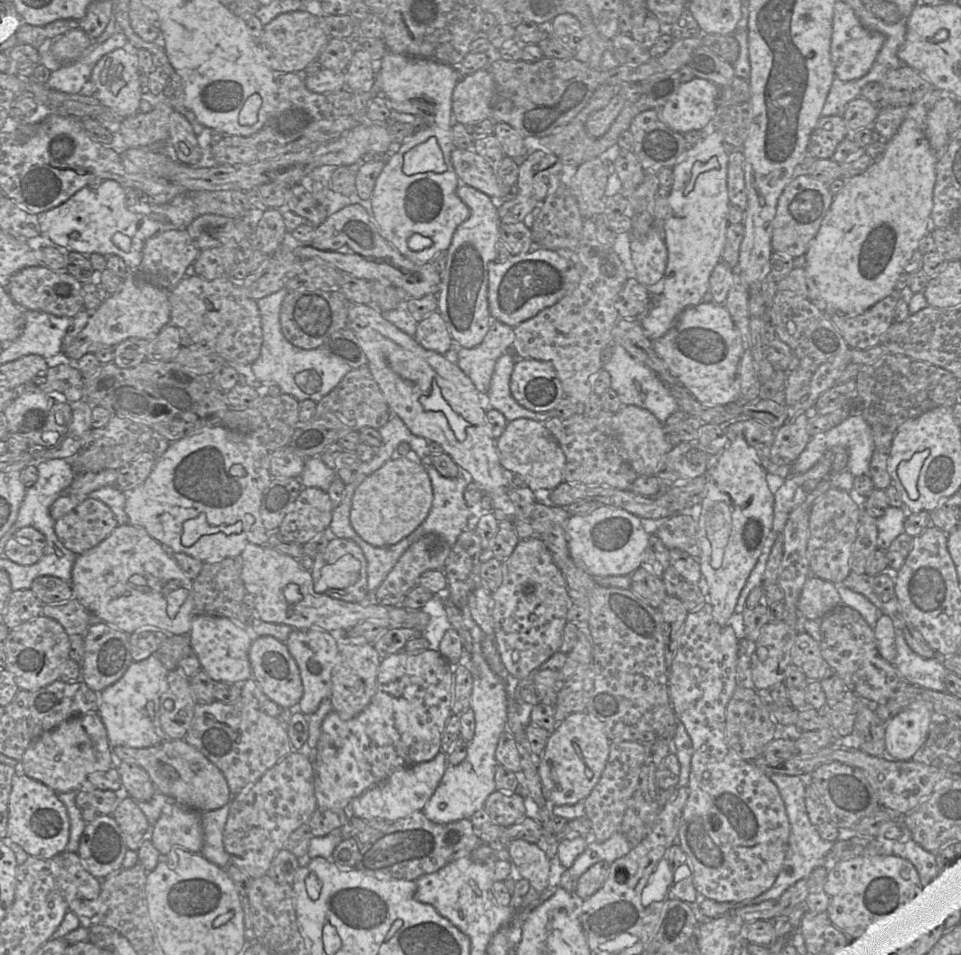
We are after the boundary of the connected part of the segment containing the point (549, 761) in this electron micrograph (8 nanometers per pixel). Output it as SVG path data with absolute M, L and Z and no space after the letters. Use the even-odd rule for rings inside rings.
M587 711L567 715L550 733L544 751L537 757L537 769L545 799L554 805L583 801L605 768L610 742L604 724L594 715Z

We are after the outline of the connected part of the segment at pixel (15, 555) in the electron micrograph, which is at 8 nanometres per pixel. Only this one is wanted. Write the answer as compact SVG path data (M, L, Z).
M23 527L8 540L3 555L16 564L30 566L40 560L45 546L46 538L40 531Z

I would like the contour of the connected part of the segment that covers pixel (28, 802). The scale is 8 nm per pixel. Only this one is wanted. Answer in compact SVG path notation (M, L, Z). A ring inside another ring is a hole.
M24 773L12 778L8 804L7 837L20 845L30 855L50 859L66 850L70 832L70 820L65 805L56 792Z

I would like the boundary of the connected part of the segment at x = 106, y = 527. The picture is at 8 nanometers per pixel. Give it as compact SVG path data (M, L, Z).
M86 498L56 520L54 531L62 545L79 556L100 544L117 526L108 506Z

